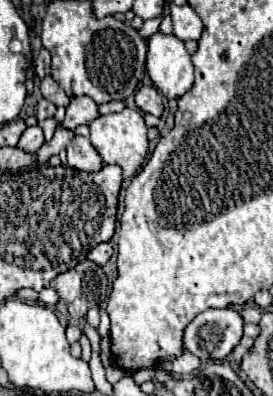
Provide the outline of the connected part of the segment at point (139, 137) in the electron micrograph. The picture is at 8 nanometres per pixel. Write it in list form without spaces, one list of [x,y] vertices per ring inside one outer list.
[[[128,106],[122,112],[98,116],[90,124],[90,142],[102,156],[104,164],[118,164],[124,170],[124,178],[132,178],[140,170],[140,166],[148,154],[144,116],[136,108],[128,108]]]

